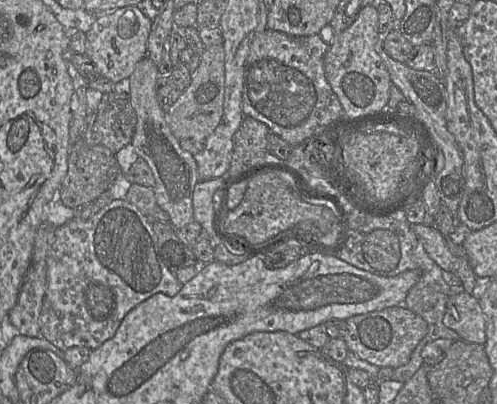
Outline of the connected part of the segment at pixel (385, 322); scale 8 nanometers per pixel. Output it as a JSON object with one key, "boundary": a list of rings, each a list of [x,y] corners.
{"boundary":[[[405,306],[354,315],[346,322],[347,333],[343,339],[351,352],[371,364],[394,369],[408,363],[413,350],[428,332],[426,321]]]}

